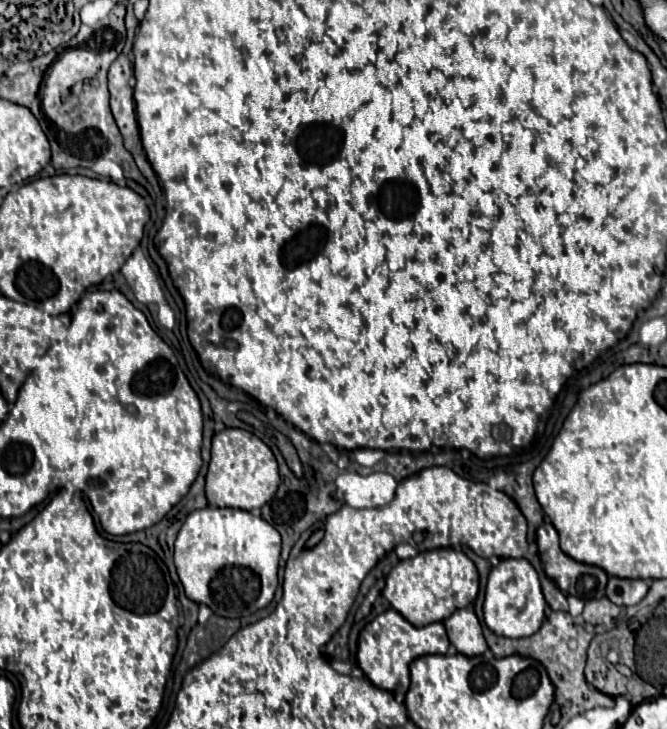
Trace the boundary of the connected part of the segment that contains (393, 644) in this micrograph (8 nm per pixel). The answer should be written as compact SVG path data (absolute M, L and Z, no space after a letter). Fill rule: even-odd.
M394 608L378 614L372 622L364 626L358 636L358 652L356 662L358 668L366 674L366 678L380 690L392 692L396 696L404 696L410 688L410 662L426 656L426 654L446 654L448 652L448 636L442 622L426 624L426 626L412 626L402 614Z

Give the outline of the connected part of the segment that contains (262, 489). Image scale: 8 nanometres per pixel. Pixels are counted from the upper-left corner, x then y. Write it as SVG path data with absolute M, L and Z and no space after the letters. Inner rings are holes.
M224 428L214 436L212 460L206 476L208 504L218 508L240 508L250 512L254 508L262 508L274 496L278 484L278 462L272 450L260 438L240 428Z

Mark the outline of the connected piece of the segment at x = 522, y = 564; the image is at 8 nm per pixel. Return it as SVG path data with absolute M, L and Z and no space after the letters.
M506 558L490 570L484 598L484 622L486 626L504 638L524 638L534 634L544 620L546 600L540 590L536 570L526 558Z

